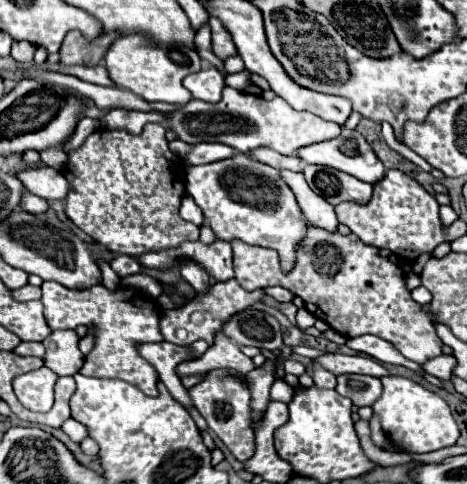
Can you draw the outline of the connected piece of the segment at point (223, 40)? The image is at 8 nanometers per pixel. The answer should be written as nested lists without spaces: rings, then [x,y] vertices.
[[[211,18],[209,26],[211,26],[211,34],[213,34],[213,52],[215,52],[215,56],[219,60],[227,60],[229,56],[235,56],[237,54],[235,44],[229,38],[229,32],[221,26],[221,22],[217,18]]]

